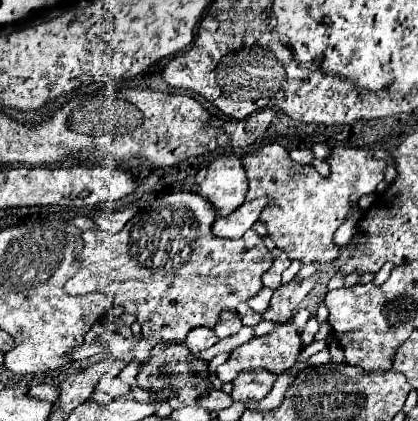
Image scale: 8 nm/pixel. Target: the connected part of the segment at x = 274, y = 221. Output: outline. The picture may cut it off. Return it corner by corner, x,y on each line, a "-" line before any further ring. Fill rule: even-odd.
278,143
242,157
242,165
250,181
246,201
260,195
270,197
270,205
264,209
260,221
268,225
268,233
276,247
286,251
290,259
300,259
302,263
324,263
336,259
340,253
332,247
336,229
346,221
346,215
358,207
358,199
374,193
378,183
384,181
386,161
376,159
374,149
338,145
332,149
328,163
332,173
330,177
322,177
312,165
302,167
292,161
288,149

